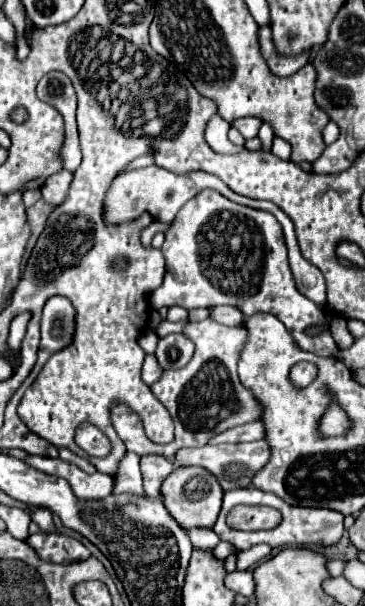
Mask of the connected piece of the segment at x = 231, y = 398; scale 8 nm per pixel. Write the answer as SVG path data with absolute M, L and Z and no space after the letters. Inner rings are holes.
M205 319L199 323L189 323L183 333L195 341L193 359L183 369L165 371L161 381L151 385L155 397L161 399L171 415L179 415L175 441L167 445L127 445L127 451L137 453L139 457L155 453L171 459L179 449L203 447L211 437L231 427L259 421L263 417L263 405L249 389L243 387L237 375L237 361L241 357L243 345L247 343L247 327L227 327L213 319Z

